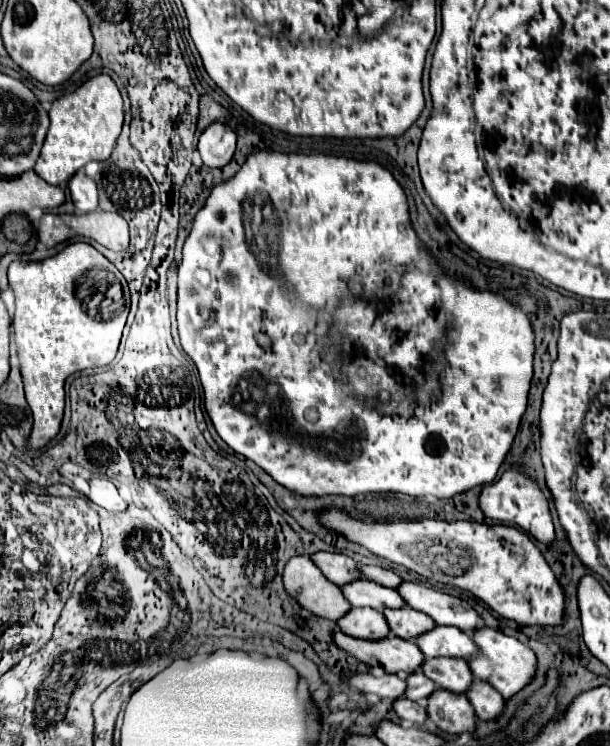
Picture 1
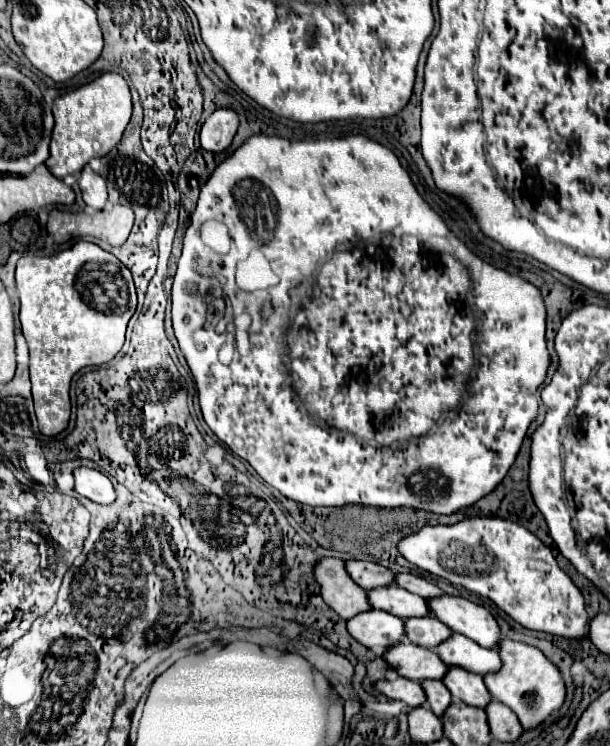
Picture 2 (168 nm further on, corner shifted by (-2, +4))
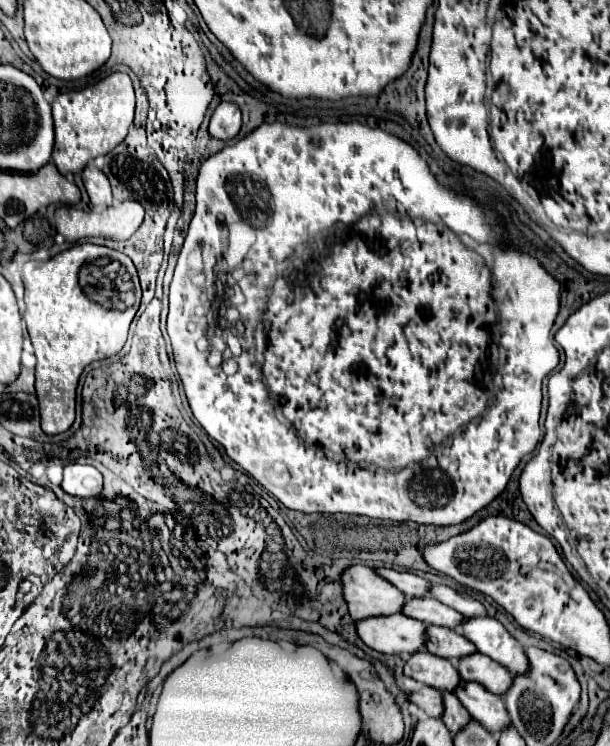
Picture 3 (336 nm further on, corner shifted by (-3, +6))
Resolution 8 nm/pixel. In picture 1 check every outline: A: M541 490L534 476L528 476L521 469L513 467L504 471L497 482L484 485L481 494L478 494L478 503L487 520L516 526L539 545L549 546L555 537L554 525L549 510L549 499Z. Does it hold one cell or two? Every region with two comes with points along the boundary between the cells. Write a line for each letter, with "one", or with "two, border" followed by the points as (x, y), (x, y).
A: one

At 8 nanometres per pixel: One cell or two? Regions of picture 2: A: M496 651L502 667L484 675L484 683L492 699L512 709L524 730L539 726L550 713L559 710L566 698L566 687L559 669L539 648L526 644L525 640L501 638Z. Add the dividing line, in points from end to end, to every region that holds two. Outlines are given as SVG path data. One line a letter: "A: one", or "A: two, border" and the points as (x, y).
A: one

